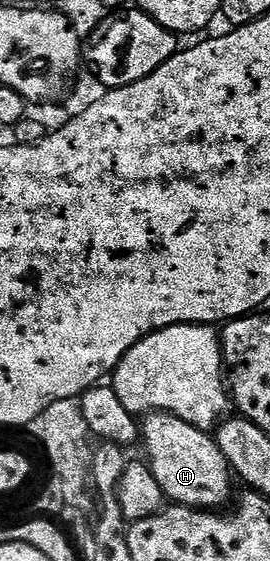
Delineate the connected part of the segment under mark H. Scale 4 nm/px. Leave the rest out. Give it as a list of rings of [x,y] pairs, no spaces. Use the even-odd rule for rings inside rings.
[[[149,413],[141,421],[141,443],[147,447],[146,460],[157,483],[161,483],[161,491],[168,502],[204,511],[219,511],[226,506],[223,504],[231,497],[233,474],[225,455],[208,430],[193,427],[193,423],[185,423],[185,419],[177,419],[172,413]]]

